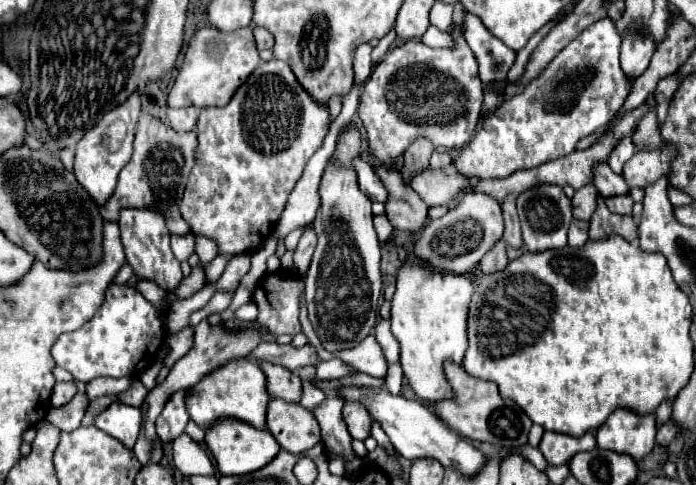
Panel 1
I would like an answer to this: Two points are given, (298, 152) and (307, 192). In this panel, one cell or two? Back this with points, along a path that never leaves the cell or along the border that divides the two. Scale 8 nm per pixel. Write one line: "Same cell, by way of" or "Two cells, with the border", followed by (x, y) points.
Two cells, with the border (279, 220), (286, 207), (290, 192), (294, 189), (296, 182), (302, 177), (305, 165), (310, 161), (314, 152), (322, 146), (322, 142), (330, 128)

